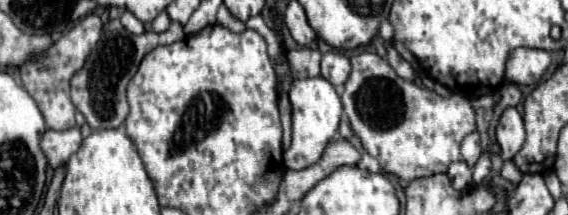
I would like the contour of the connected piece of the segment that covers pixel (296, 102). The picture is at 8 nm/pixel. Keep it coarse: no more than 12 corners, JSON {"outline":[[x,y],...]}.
{"outline":[[321,76],[293,80],[287,168],[321,158],[343,106]]}

